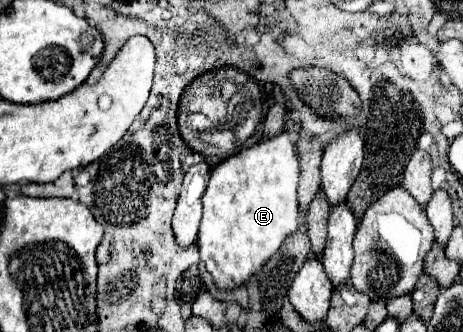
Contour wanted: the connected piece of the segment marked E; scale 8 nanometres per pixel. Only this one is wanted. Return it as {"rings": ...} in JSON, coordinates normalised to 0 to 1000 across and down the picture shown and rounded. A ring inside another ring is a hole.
{"rings":[[[622,392],[566,416],[536,452],[523,452],[458,506],[436,596],[441,645],[428,699],[428,747],[432,777],[471,867],[492,873],[531,855],[536,837],[562,819],[583,771],[609,741],[618,711],[639,699],[644,536],[644,458]]]}

